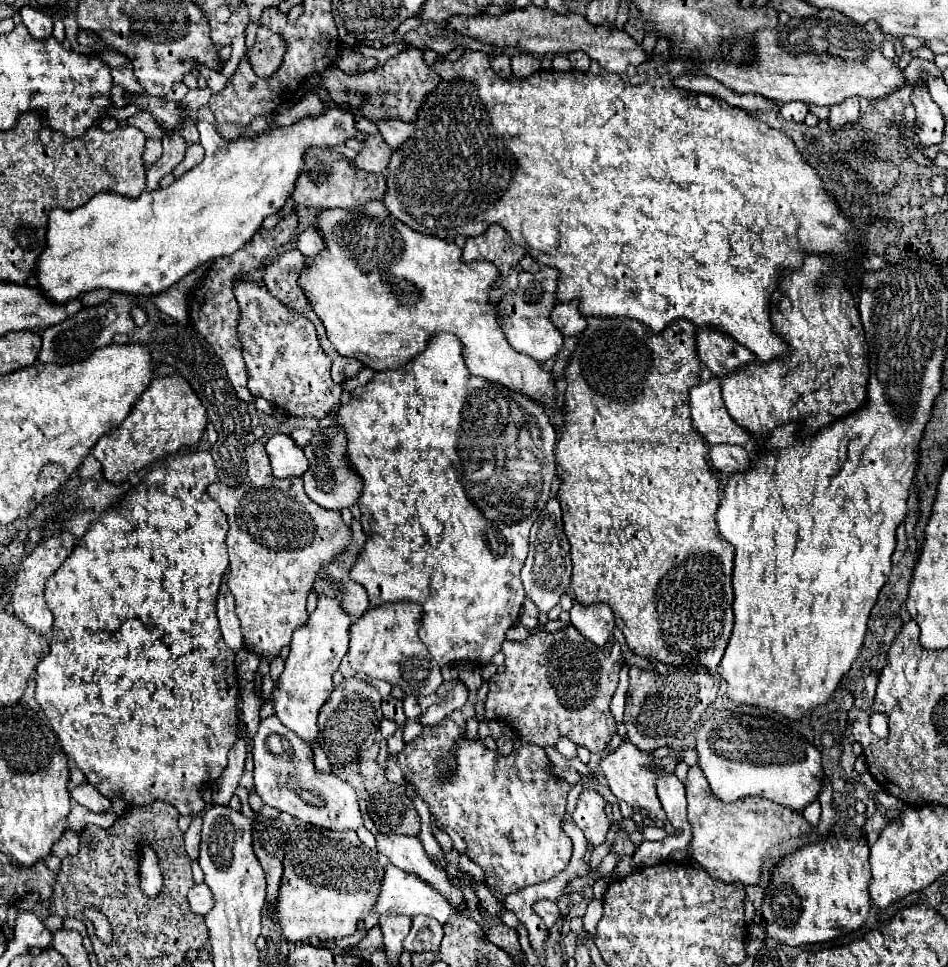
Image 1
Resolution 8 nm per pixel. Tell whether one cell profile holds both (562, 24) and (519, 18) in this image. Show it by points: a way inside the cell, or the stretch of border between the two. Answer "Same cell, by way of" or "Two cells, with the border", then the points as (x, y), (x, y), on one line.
Same cell, by way of (559, 25)

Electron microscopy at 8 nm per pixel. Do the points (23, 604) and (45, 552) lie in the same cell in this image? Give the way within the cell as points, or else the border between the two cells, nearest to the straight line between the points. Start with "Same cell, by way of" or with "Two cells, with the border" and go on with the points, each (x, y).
Same cell, by way of (34, 578)

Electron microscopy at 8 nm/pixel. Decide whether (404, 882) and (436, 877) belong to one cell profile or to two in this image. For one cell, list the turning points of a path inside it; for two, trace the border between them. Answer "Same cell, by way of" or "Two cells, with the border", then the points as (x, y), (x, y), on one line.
Two cells, with the border (390, 863), (403, 869), (405, 872), (416, 873), (421, 880), (426, 881), (427, 884), (437, 889), (437, 892), (447, 897), (448, 901), (462, 908)

